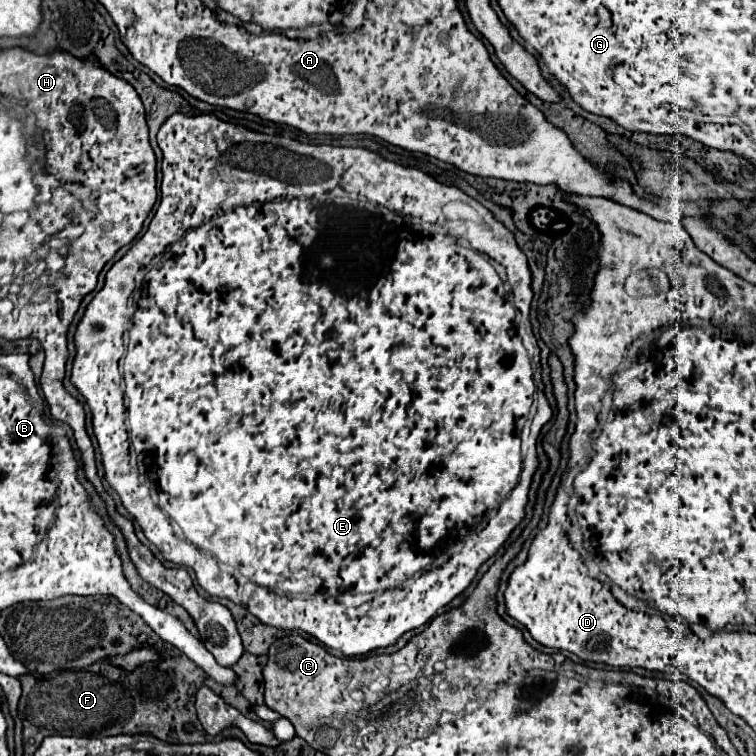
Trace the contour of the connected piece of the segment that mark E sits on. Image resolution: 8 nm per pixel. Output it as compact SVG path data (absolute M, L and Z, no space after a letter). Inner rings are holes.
M174 113L174 115L170 115L170 119L166 119L164 125L162 125L160 131L158 131L158 145L160 145L160 149L162 149L162 153L164 153L164 159L162 159L162 175L164 175L164 177L162 177L162 201L160 201L160 209L156 209L154 219L152 219L152 223L150 223L146 233L130 247L130 251L128 251L120 261L116 261L116 263L108 269L104 287L94 295L94 299L92 299L90 305L86 307L86 311L84 311L84 315L82 315L78 327L76 327L76 333L74 333L76 357L74 357L74 361L72 361L70 383L80 391L80 395L86 399L86 405L90 407L90 413L92 413L92 429L98 441L100 455L102 455L104 479L106 479L106 483L110 485L110 489L118 493L118 497L120 497L122 505L126 507L126 511L130 513L130 517L140 525L140 529L142 529L142 533L146 535L146 539L148 539L152 545L158 547L158 551L162 553L162 557L164 557L164 559L170 559L172 563L176 563L176 565L180 565L180 567L192 569L192 571L196 573L198 585L200 585L206 593L210 593L212 597L220 597L220 599L224 597L224 599L234 601L236 605L246 607L246 609L248 609L256 619L260 619L264 625L272 625L272 627L278 627L278 629L284 629L284 631L300 629L300 631L304 631L304 633L310 633L310 635L316 637L320 643L324 643L326 647L330 647L330 649L334 649L334 651L340 651L340 653L346 655L346 657L354 657L354 655L362 657L362 655L368 655L368 653L374 651L374 649L388 647L388 645L396 643L398 637L400 637L402 633L426 625L426 623L436 615L438 609L442 609L442 607L448 605L454 597L458 597L458 595L472 583L472 579L476 577L480 565L482 565L484 561L488 561L492 555L496 555L496 551L506 543L506 539L510 537L510 533L512 533L512 531L520 525L520 521L524 519L524 513L526 513L524 509L526 509L526 503L528 503L528 491L530 491L533 475L539 464L536 450L537 438L542 427L550 421L553 416L552 409L544 394L544 387L541 384L538 386L537 390L537 412L532 420L530 435L528 439L521 444L520 453L520 433L522 433L522 427L524 427L524 423L526 423L526 419L528 419L528 415L530 415L530 407L532 407L532 401L534 401L532 395L534 395L534 389L536 389L536 387L534 387L534 379L532 379L530 357L528 357L528 351L526 351L524 345L522 345L522 339L520 339L518 331L516 331L516 325L514 325L516 313L514 313L512 305L508 303L508 295L510 299L512 299L512 295L514 295L514 305L516 305L516 309L518 309L522 321L524 321L526 325L530 325L530 319L528 319L528 317L530 317L530 303L532 303L534 291L532 291L532 273L530 273L526 255L518 249L512 231L508 231L500 221L494 219L494 215L492 215L484 205L480 205L476 199L472 199L470 195L466 195L466 193L460 191L458 187L454 187L454 185L442 185L442 183L438 183L434 177L426 175L426 173L420 171L420 169L410 169L410 167L402 167L402 165L398 165L398 163L386 161L386 159L382 159L378 153L368 151L368 149L362 149L362 147L306 145L306 143L294 141L294 139L284 139L284 137L276 137L276 135L266 135L266 133L260 133L260 131L252 131L252 129L248 129L248 127L244 127L244 125L234 125L234 123L220 121L220 119L214 117L212 113L202 113L202 115ZM336 187L344 189L346 193L356 193L356 195L364 195L364 197L350 197L350 199L348 199L344 193L322 193L322 191L332 191L332 189L336 189ZM286 193L304 193L304 197L306 197L306 193L314 193L314 195L308 197L308 199L298 199L298 197L294 197L294 199L290 199L290 201L288 201L288 199L278 199L278 197L288 197ZM458 201L468 203L470 209L468 209L462 217L458 217L458 219L448 219L448 217L442 213L442 207L446 207L448 203L458 203ZM442 225L448 229L448 233L442 231L442 229L444 229ZM296 229L300 229L298 233L302 233L302 235L292 237L292 233L296 233ZM450 235L454 235L454 237L466 237L466 239L472 243L474 251L472 251L472 249L466 249L466 247L460 247L460 245L456 243L456 239L450 237ZM350 249L356 249L356 251L366 249L366 253L372 255L372 257L342 257L342 253L350 253ZM158 253L162 253L160 261L156 263L156 267L152 267L152 269L146 273L146 277L144 277L140 289L134 291L134 275L136 275L144 265L148 265L148 263L152 261L152 257L156 257ZM506 279L508 279L508 283L510 283L510 287L512 287L512 295L507 287ZM132 291L134 291L136 311L134 311L134 315L130 317L130 323L128 323L126 303L128 303L128 297L132 295ZM126 329L130 329L130 345L128 345L128 351L126 351L126 357L124 357L124 375L122 375L122 377L124 377L124 381L126 381L124 395L128 397L128 409L124 409L124 401L122 401L124 397L122 397L122 389L120 389L120 371L118 371L118 361L120 361L120 357L122 357L122 353L124 353L122 333L124 333ZM126 427L128 427L128 433L130 433L130 443L132 443L132 447L134 447L134 451L136 451L136 465L130 463ZM470 529L474 529L474 531L470 533L470 537L466 539L466 545L462 547L462 535L460 535L460 533L470 531Z

